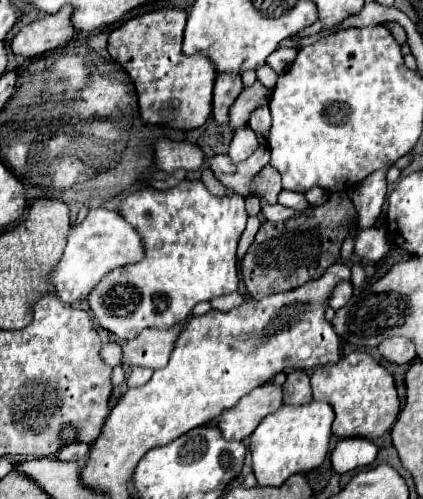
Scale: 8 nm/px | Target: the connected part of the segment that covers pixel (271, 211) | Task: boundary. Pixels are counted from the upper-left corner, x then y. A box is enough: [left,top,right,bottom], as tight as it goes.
[261,202,295,222]

